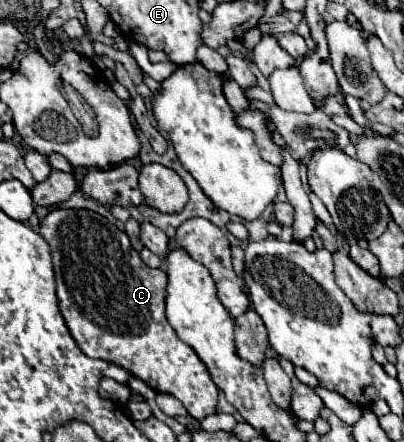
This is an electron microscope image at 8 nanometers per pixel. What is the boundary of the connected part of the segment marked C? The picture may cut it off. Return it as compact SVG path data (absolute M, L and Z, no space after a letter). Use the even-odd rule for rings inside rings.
M65 208L51 210L41 220L39 234L51 246L59 308L79 348L91 358L101 358L129 370L133 376L147 382L153 390L175 396L177 400L183 402L185 410L197 420L215 414L219 398L217 384L211 380L209 370L195 354L195 350L187 346L183 340L179 340L179 336L167 322L165 316L167 274L161 268L155 270L149 268L139 258L139 254L131 250L127 234L93 210L65 210Z

